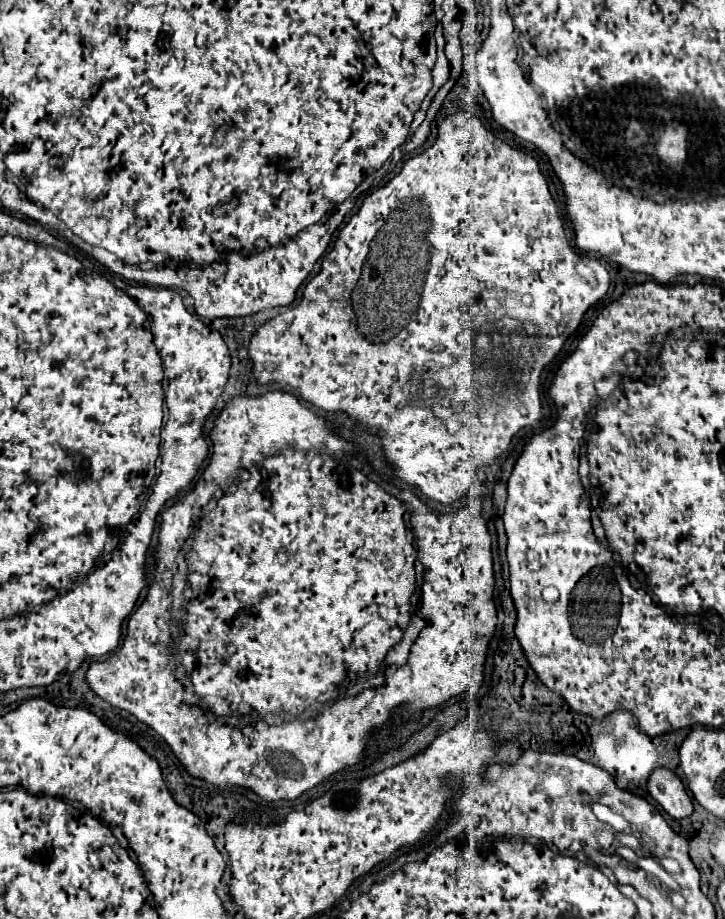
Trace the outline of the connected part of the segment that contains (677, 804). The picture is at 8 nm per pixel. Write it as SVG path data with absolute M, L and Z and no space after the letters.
M666 767L654 769L652 777L648 777L648 793L660 803L660 807L674 819L690 817L694 811L692 799L688 797L684 783L680 777Z

